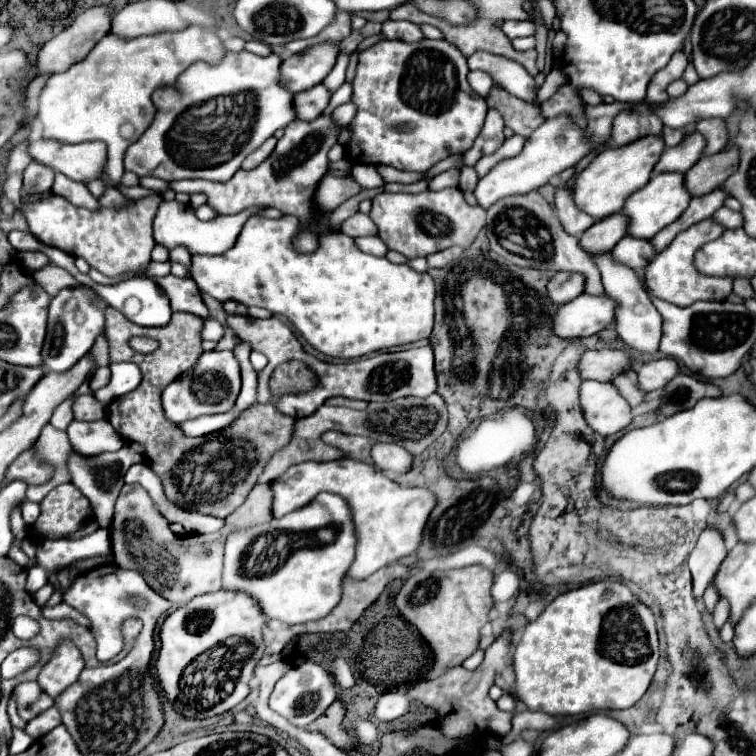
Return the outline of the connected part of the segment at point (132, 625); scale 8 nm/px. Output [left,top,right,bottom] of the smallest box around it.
[122,617,142,653]

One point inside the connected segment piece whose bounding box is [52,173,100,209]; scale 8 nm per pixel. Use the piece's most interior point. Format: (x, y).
(76, 193)

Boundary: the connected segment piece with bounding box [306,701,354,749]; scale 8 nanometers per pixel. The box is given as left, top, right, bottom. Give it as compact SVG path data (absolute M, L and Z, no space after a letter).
M334 701L324 715L320 715L316 721L312 721L306 729L308 731L320 731L322 735L326 735L336 747L340 749L348 749L350 745L354 745L354 737L342 727L342 719L344 719L344 707L340 701Z

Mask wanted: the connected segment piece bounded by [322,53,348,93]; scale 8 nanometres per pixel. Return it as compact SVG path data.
M340 53L338 59L336 59L336 65L332 67L332 71L330 71L330 73L324 77L324 81L322 81L332 93L344 83L346 67L348 67L348 55L346 55L346 53Z

